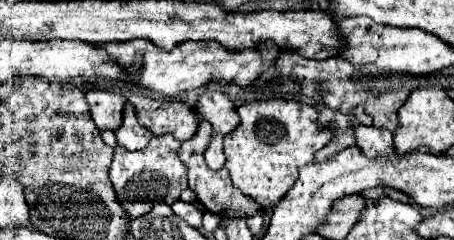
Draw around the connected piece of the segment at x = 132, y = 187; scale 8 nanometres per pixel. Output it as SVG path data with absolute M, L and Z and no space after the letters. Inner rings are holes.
M172 134L154 136L144 150L136 150L136 152L130 152L122 146L114 148L114 160L110 164L108 174L114 192L122 208L128 212L130 220L138 218L142 212L148 212L156 202L174 204L180 198L180 192L188 184L186 184L186 168L180 162L178 150L180 150L180 142ZM126 188L128 188L128 196L126 196Z

